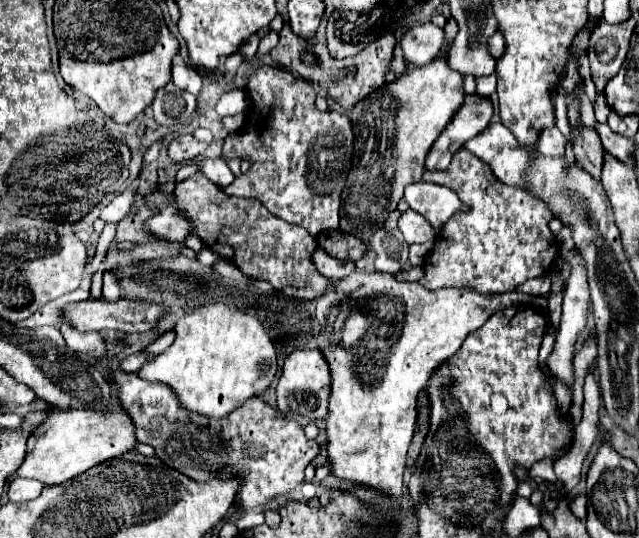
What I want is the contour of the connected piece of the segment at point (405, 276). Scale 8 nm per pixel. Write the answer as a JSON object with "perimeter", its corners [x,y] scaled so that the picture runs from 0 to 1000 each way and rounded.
{"perimeter":[[[659,494],[645,496],[637,504],[628,504],[620,509],[624,522],[654,524],[664,511],[664,500]]]}

